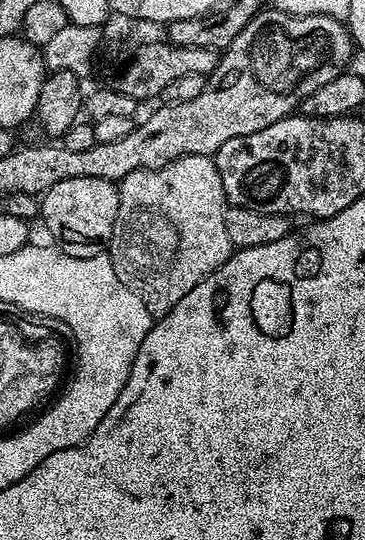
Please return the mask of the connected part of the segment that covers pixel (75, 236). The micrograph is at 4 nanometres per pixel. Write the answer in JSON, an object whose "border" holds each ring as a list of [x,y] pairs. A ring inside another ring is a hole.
{"border":[[[63,179],[63,183],[55,183],[39,201],[39,217],[45,220],[45,229],[53,236],[52,244],[69,257],[94,257],[106,252],[115,227],[115,215],[119,215],[119,188],[107,179]]]}

